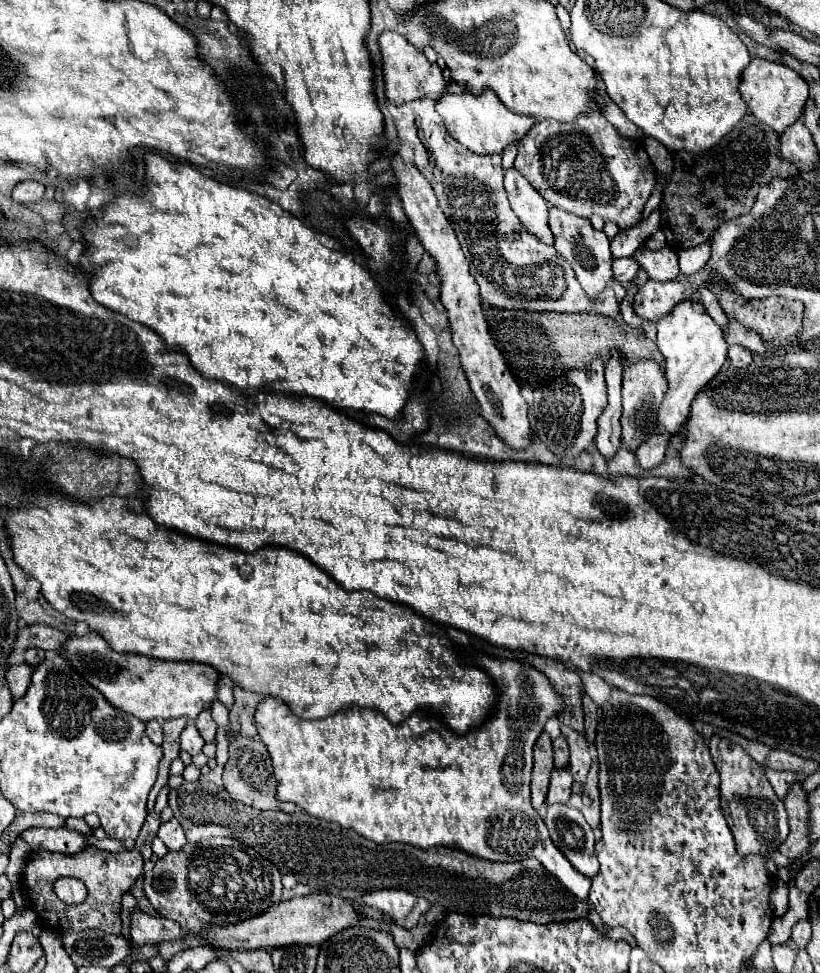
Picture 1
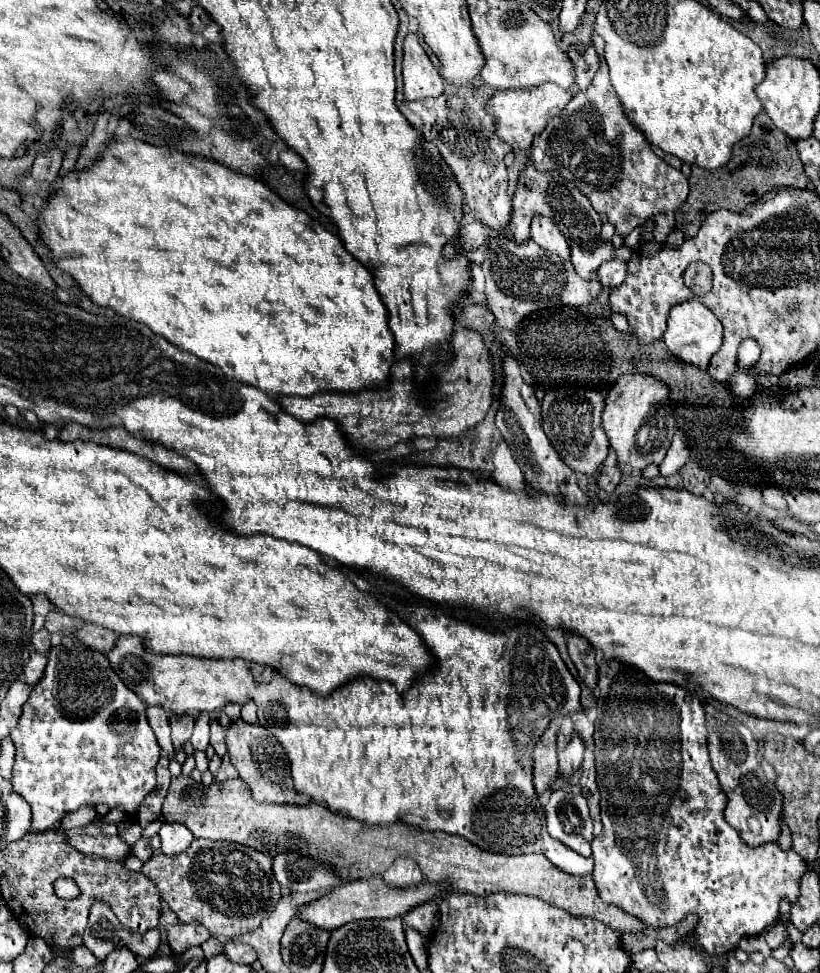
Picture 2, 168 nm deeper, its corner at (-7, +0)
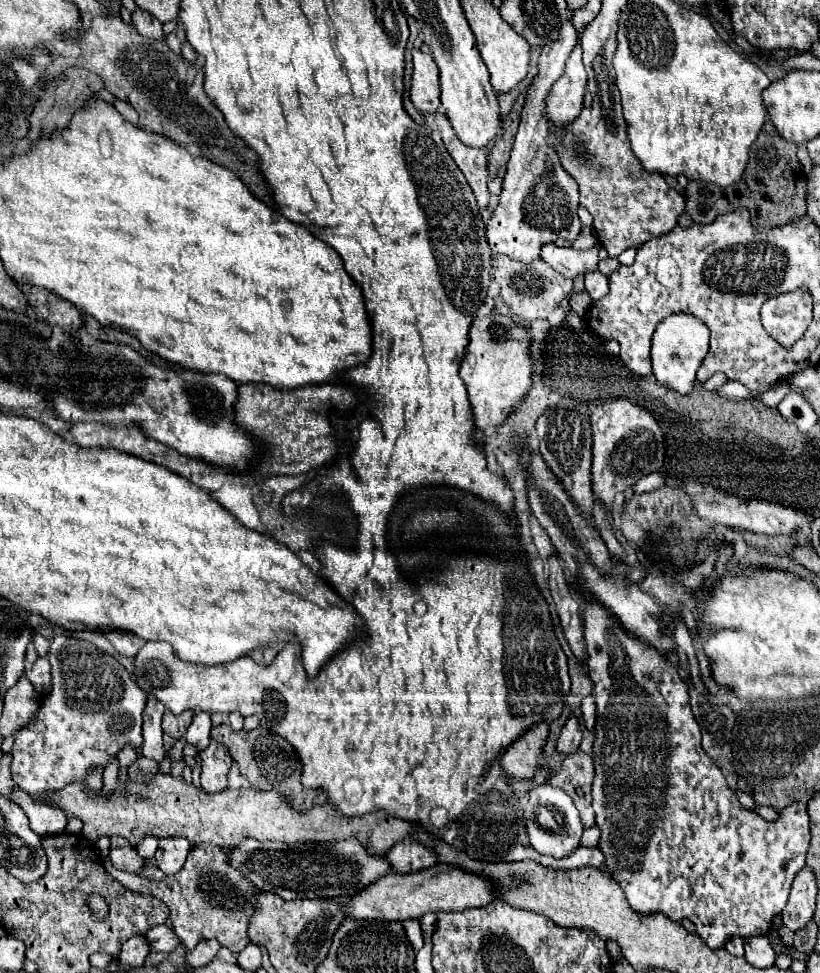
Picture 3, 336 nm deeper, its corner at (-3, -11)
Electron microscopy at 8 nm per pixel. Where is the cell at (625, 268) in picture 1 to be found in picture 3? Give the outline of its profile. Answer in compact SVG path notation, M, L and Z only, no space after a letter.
M600 270L596 272L588 272L584 276L584 286L588 290L588 294L594 298L594 300L600 300L608 294L608 276L604 276Z

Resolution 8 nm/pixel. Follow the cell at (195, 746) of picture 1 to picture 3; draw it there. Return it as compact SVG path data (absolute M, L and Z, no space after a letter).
M198 712L194 716L194 720L192 720L192 724L188 726L188 730L184 734L184 740L186 740L186 744L194 746L200 752L200 750L204 750L210 744L210 730L212 730L210 714Z

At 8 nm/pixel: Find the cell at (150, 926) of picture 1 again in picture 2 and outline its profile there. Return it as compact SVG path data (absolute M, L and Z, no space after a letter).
M178 921L176 925L168 927L168 945L172 947L174 953L184 953L186 949L202 945L208 939L210 939L210 931L196 923L186 925Z

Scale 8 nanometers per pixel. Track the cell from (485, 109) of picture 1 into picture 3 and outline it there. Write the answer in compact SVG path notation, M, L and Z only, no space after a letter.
M576 46L566 62L566 72L552 86L546 100L546 116L552 128L560 128L574 120L582 110L586 92L586 70L582 64L582 48Z

